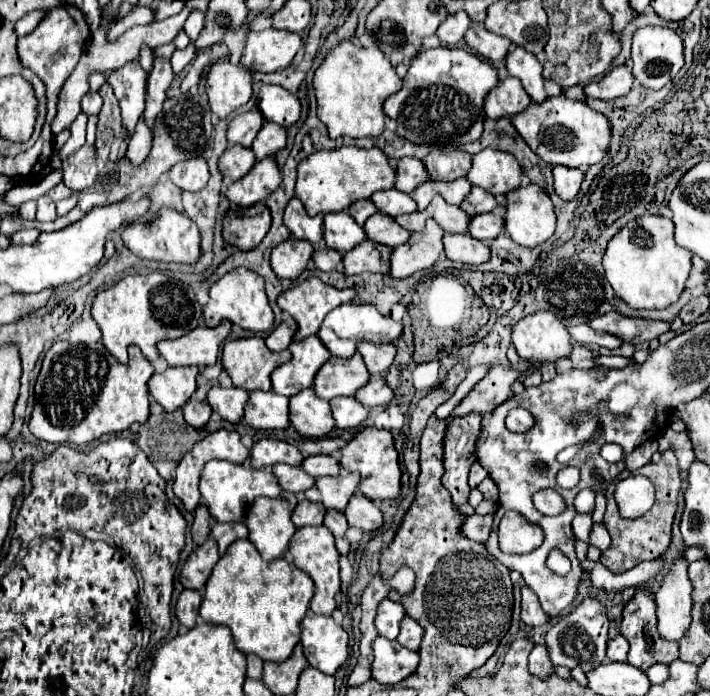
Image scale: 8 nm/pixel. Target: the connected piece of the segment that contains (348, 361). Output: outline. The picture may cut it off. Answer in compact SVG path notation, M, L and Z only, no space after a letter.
M358 352L352 358L332 356L328 364L322 364L320 372L316 372L312 388L322 400L332 400L336 396L354 396L368 382L368 376L370 374Z

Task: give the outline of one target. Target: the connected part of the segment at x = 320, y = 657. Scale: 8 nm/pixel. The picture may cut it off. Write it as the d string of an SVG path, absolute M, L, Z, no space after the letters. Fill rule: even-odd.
M306 614L300 622L300 642L308 664L324 674L334 674L348 658L348 634L332 616Z

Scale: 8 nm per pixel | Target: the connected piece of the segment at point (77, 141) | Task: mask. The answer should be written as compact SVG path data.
M80 112L80 114L76 116L76 120L72 122L72 126L70 126L72 136L70 136L70 140L58 150L58 154L60 154L62 160L64 160L66 156L70 156L74 150L78 150L78 148L86 142L86 120L88 120L88 116L84 116L84 112Z

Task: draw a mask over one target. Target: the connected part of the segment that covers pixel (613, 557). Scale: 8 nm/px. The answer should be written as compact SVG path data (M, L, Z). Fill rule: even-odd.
M664 452L660 462L658 464L646 464L642 466L638 472L634 474L642 474L646 476L654 486L656 486L656 502L654 502L654 508L650 508L644 516L640 518L634 518L634 520L624 520L620 518L618 514L618 506L616 506L616 500L614 500L614 484L618 480L624 480L626 476L630 476L630 472L622 472L614 482L608 484L606 488L606 498L608 498L608 506L606 506L606 514L604 514L604 524L612 536L612 544L608 550L604 550L600 554L600 562L614 574L622 574L630 568L634 568L636 564L640 562L646 562L646 560L654 560L658 556L664 554L664 550L670 546L670 540L672 540L672 520L674 520L674 514L676 514L676 500L678 500L678 494L680 494L680 476L678 476L678 462L676 462L676 456L674 452Z

